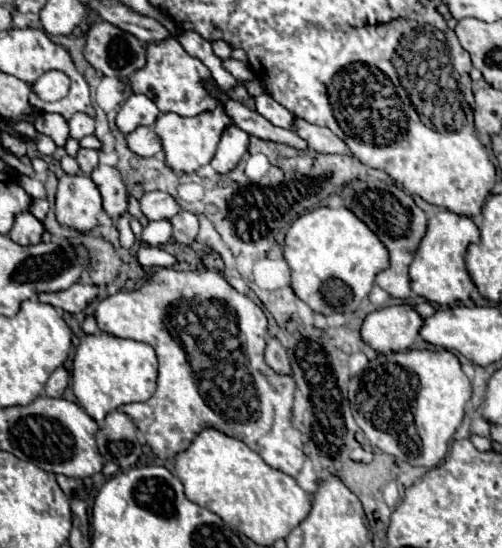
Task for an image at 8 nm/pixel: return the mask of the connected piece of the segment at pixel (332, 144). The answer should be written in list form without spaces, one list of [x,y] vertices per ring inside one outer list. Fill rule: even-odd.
[[[298,118],[298,136],[302,136],[310,144],[310,148],[316,152],[352,156],[348,146],[338,136],[334,136],[328,128],[306,124],[306,120],[300,120],[300,118]]]

